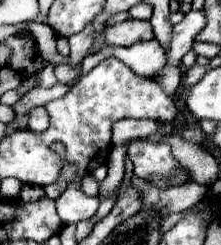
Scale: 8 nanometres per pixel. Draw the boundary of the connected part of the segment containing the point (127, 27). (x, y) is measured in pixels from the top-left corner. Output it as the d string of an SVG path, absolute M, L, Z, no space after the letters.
M127 19L123 23L117 23L113 27L107 27L107 31L103 33L103 39L107 45L113 47L129 47L141 41L151 41L153 39L153 31L151 31L151 23L149 21L137 21L137 19Z

